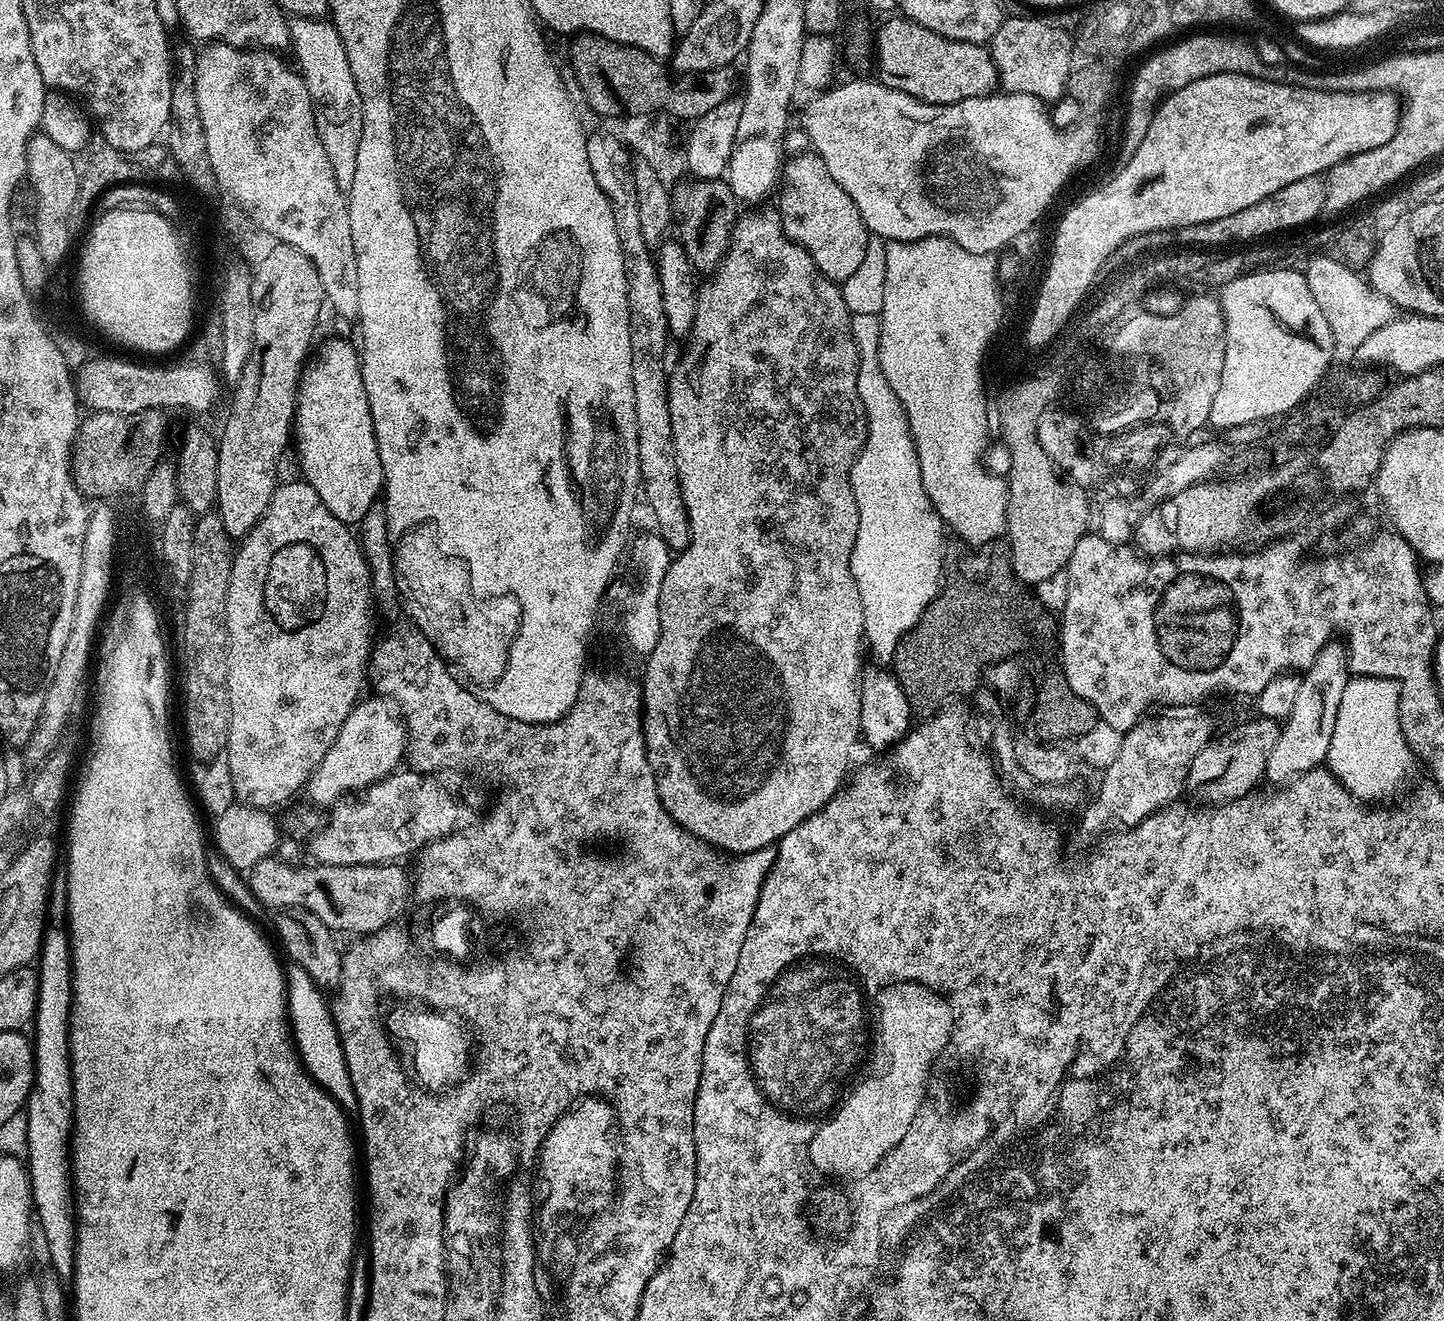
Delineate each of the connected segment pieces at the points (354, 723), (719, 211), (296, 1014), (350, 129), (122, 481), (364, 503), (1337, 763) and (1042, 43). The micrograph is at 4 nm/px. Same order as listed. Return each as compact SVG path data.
M361 699L346 718L334 746L308 779L306 793L313 805L331 806L346 794L360 794L401 767L408 746L408 730L387 699Z
M688 178L685 184L671 189L672 218L680 245L686 250L697 273L711 274L720 267L722 258L732 241L732 231L738 219L738 201L727 179L700 180Z
M289 961L285 965L286 991L289 1023L293 1031L294 1043L312 1079L345 1111L358 1110L353 1083L350 1082L349 1068L346 1066L342 1050L340 1032L333 1020L331 1005L325 993L310 978L306 970Z
M297 16L289 23L288 29L292 39L291 51L296 51L295 67L304 77L304 85L312 99L312 113L316 116L316 129L322 150L326 150L326 158L330 158L330 168L334 170L338 186L345 194L351 193L354 170L358 170L358 142L362 142L364 103L358 94L358 82L354 82L354 70L350 70L350 58L346 58L346 46L342 46L342 38L336 27L324 18Z
M147 408L134 414L92 412L80 421L76 447L72 453L72 477L85 497L103 492L139 493L156 468L168 436L165 409Z
M332 340L320 352L320 357L311 361L301 382L296 401L294 421L294 452L300 455L302 478L322 498L326 510L343 524L359 525L365 514L378 503L384 487L382 458L378 454L378 442L374 434L374 422L370 414L370 402L366 398L366 386L362 382L360 352L355 343Z
M1352 676L1342 693L1326 767L1357 800L1384 802L1418 768L1398 714L1400 685L1385 676Z
M1024 14L1028 16L1009 15L1005 19L1004 25L994 34L990 41L990 51L992 60L996 64L996 78L999 87L1005 93L1025 92L1031 96L1038 97L1045 102L1055 102L1065 95L1068 76L1074 69L1072 56L1074 57L1074 40L1064 28L1055 28L1052 24L1047 24L1044 20L1039 20L1039 15Z

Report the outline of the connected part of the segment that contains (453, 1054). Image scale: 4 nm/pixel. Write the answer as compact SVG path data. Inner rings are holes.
M439 1010L420 1011L424 1012L396 1012L392 1017L387 1017L386 1031L389 1037L398 1045L399 1051L401 1053L404 1051L412 1059L410 1072L414 1077L415 1083L429 1092L440 1094L453 1086L459 1085L463 1081L460 1079L469 1075L470 1048L468 1052L468 1036L464 1033L466 1031L465 1025L459 1019L453 1018L451 1015Z

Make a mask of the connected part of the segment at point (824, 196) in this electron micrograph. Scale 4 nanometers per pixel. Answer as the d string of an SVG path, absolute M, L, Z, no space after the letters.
M807 151L783 165L782 183L778 188L780 221L786 235L814 258L823 276L843 282L861 265L870 233L858 206L854 206L854 198L830 178L826 162L815 151Z

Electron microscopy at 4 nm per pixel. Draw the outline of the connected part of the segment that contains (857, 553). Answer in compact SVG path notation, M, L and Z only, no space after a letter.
M852 314L852 333L858 350L858 398L862 398L862 406L868 423L866 442L858 454L858 458L852 467L852 489L854 498L858 502L858 538L854 542L854 550L850 558L850 566L854 574L854 582L858 582L858 594L862 598L864 607L864 638L866 648L872 651L872 656L877 665L888 666L892 663L892 657L896 654L896 648L900 645L900 639L920 620L920 615L928 611L928 605L936 599L942 587L942 573L946 568L946 543L944 544L944 532L946 525L936 512L936 507L930 502L926 490L922 486L922 466L918 462L918 454L914 446L914 438L910 434L910 422L906 418L906 410L902 410L902 402L898 402L898 394L894 394L890 382L886 382L886 374L882 374L882 366L878 362L878 346L880 345L880 318L874 314Z

